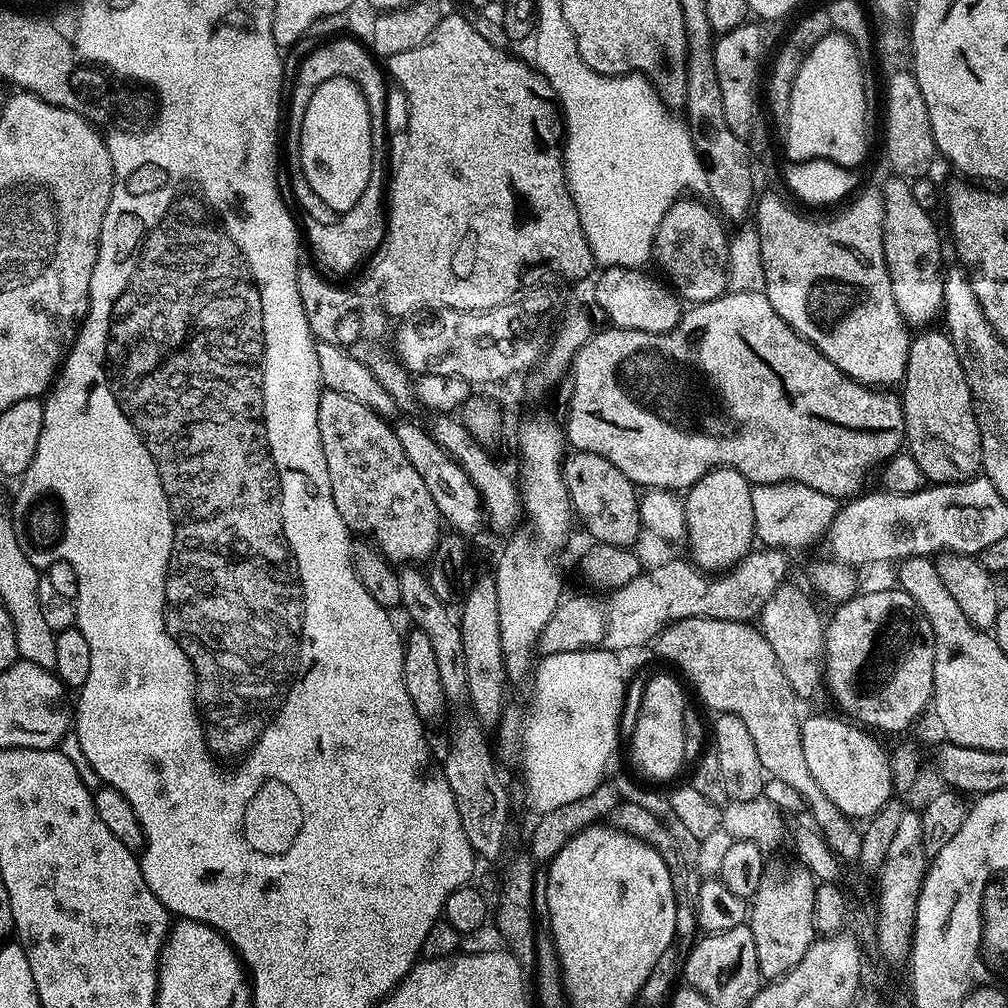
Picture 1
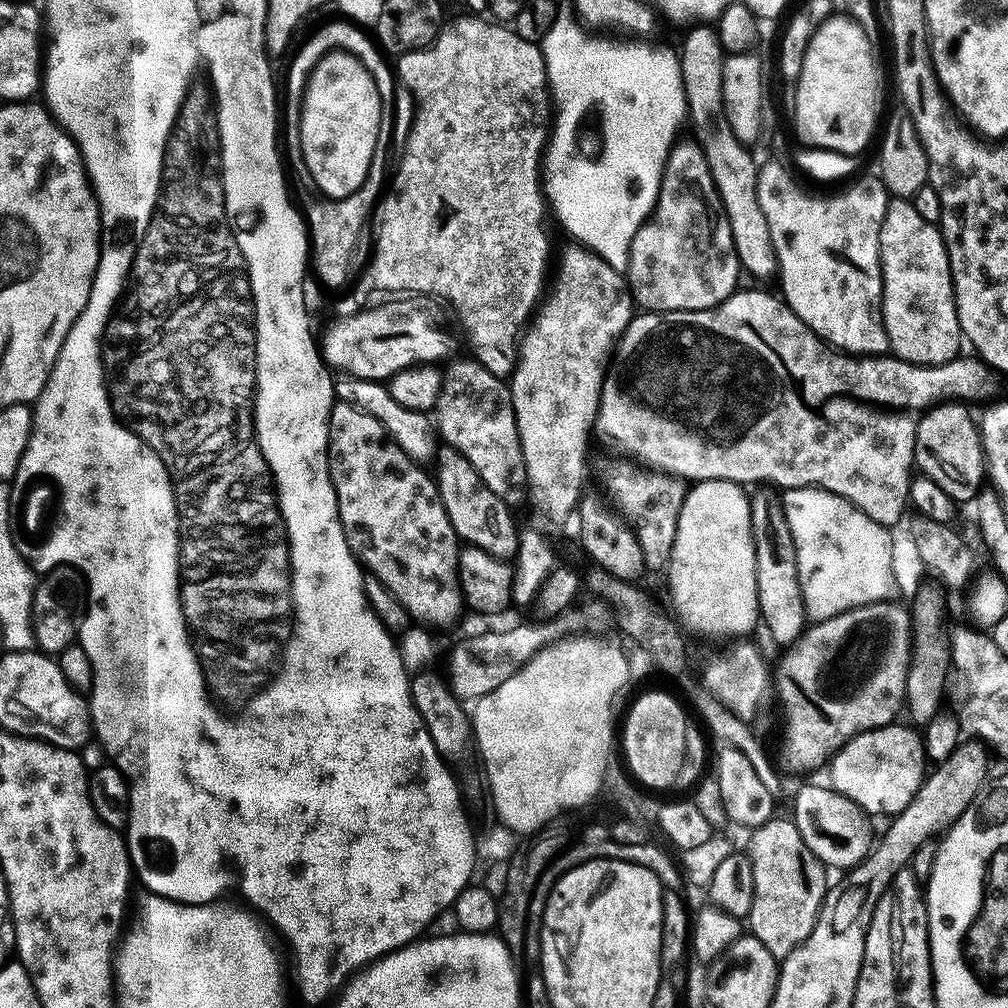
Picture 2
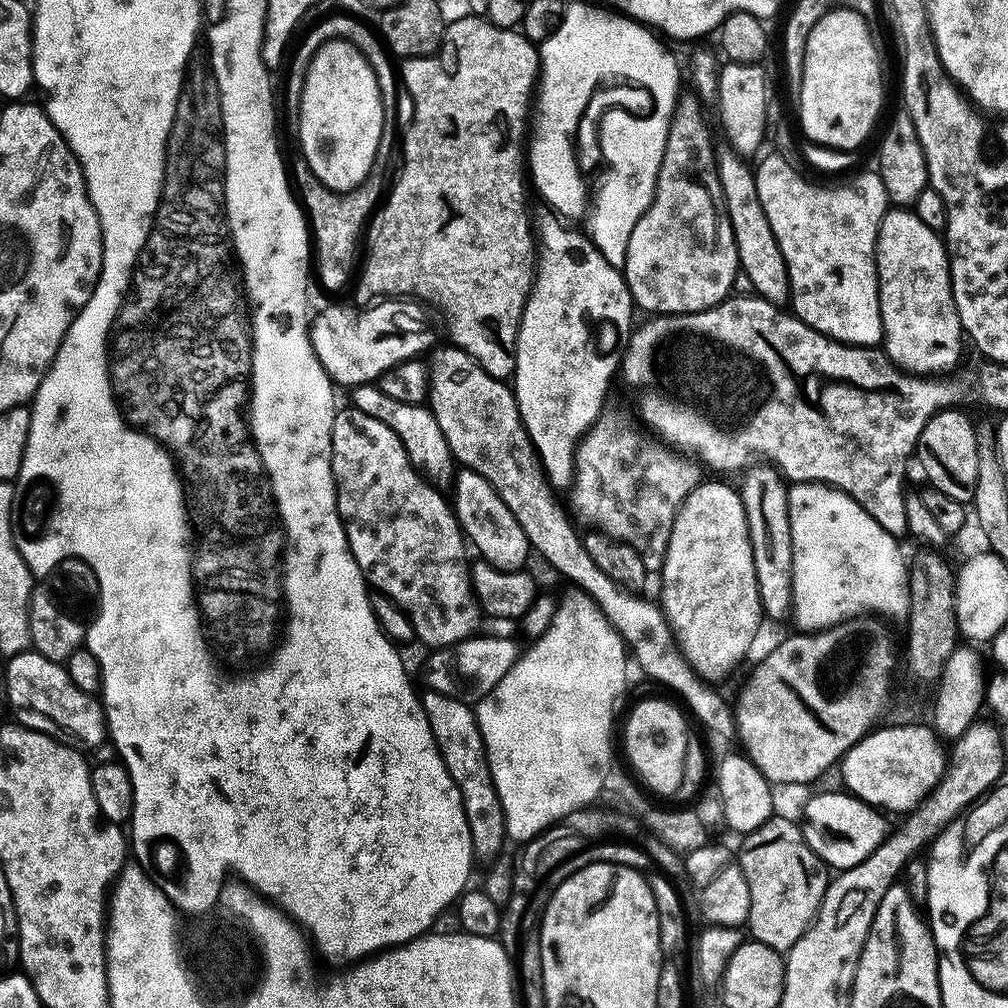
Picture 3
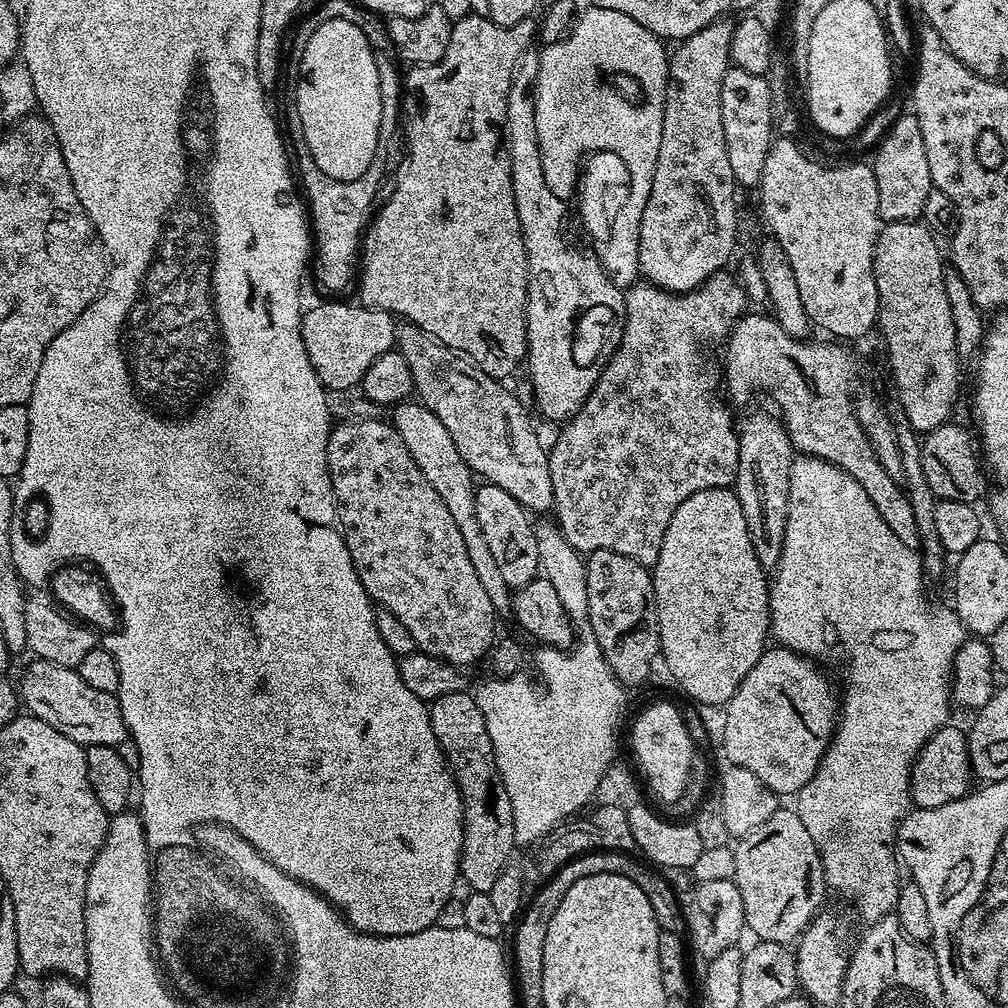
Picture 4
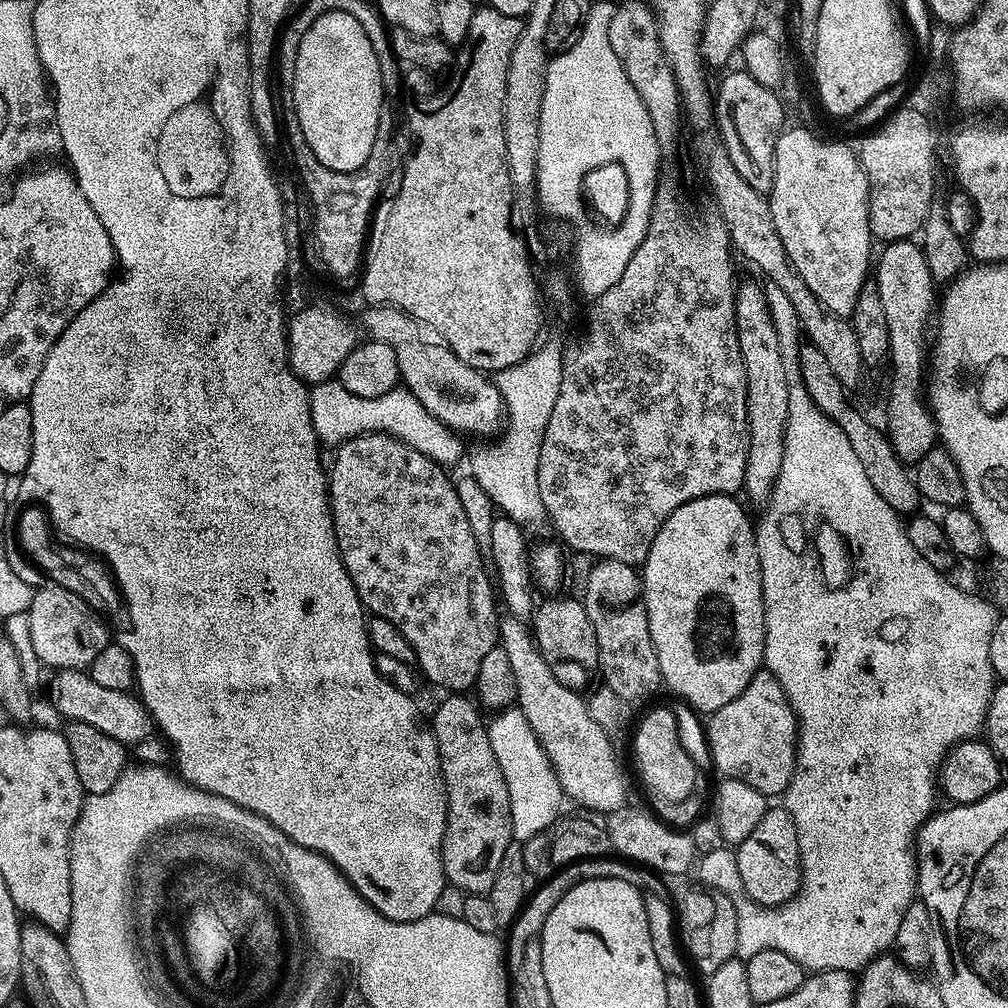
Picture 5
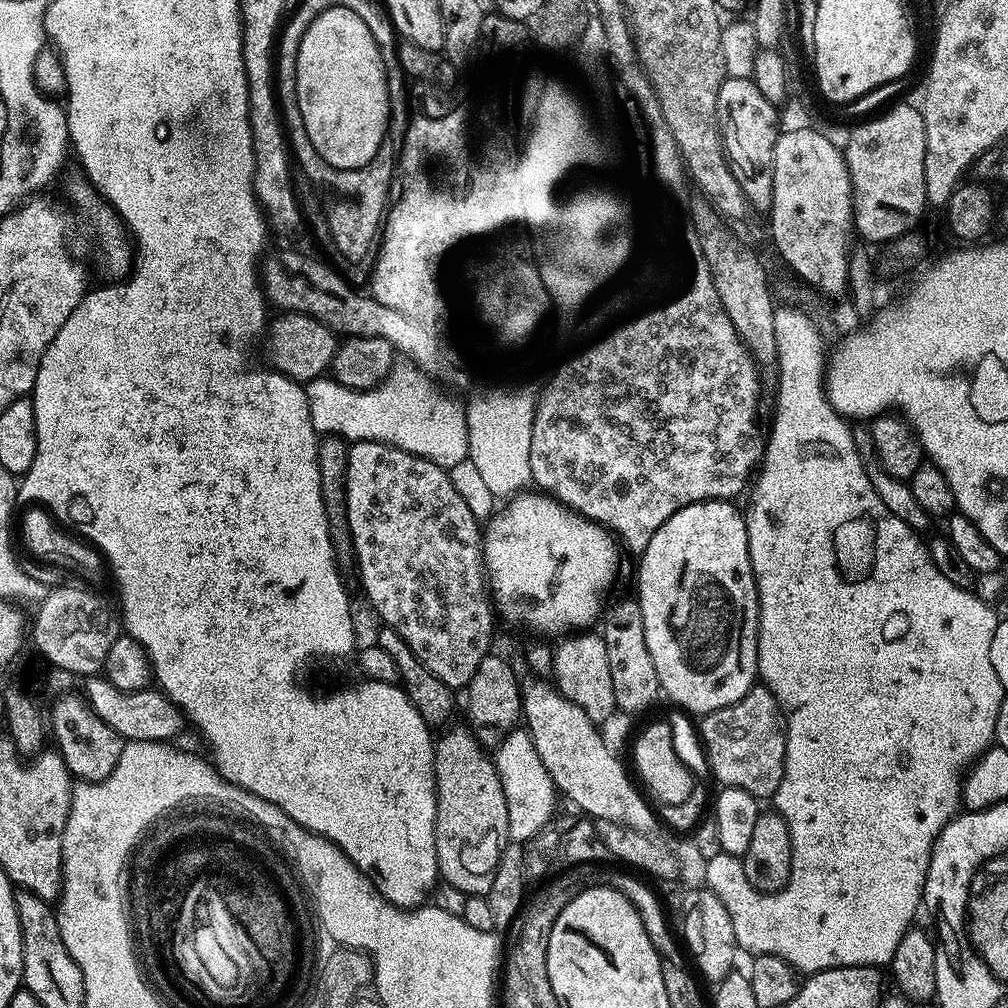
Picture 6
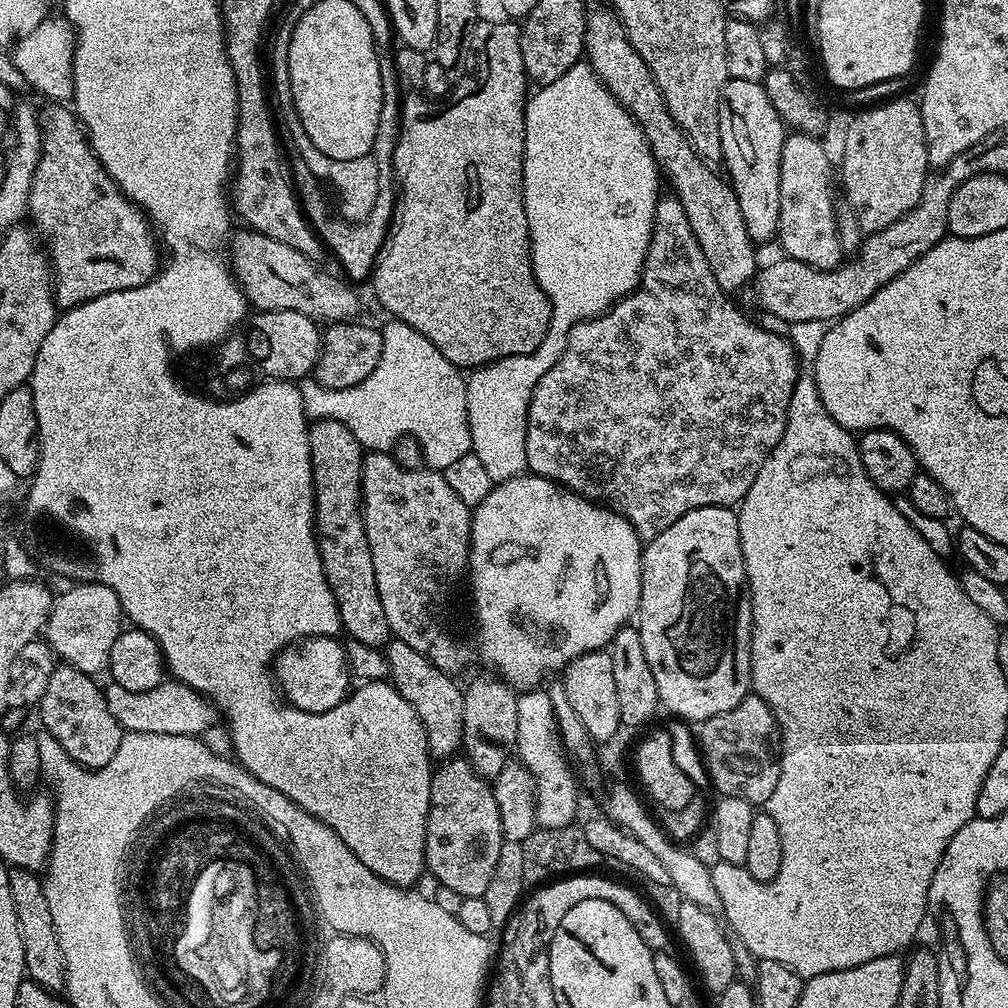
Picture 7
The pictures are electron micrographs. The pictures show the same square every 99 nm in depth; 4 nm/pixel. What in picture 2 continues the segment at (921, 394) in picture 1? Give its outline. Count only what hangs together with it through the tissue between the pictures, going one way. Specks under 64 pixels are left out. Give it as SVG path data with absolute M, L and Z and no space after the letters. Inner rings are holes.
M940 402L929 407L916 422L915 467L928 476L950 498L957 502L975 501L986 480L984 445L980 443L980 429L964 402Z

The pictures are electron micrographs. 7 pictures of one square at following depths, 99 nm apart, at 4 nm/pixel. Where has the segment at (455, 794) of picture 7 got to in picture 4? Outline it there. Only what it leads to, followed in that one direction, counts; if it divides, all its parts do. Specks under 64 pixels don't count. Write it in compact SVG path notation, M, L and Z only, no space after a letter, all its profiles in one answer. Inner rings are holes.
M471 691L442 694L442 698L431 701L428 709L430 726L434 730L434 738L438 738L444 759L448 761L448 769L456 780L456 785L464 807L464 841L460 851L460 876L463 883L468 884L474 892L486 892L494 886L498 874L502 874L502 866L514 855L517 847L514 838L514 810L510 810L510 794L506 794L506 786L502 786L502 778L498 774L498 766L494 758L494 746L490 742L490 730L486 730L486 718L482 718L482 710L478 710L478 702Z

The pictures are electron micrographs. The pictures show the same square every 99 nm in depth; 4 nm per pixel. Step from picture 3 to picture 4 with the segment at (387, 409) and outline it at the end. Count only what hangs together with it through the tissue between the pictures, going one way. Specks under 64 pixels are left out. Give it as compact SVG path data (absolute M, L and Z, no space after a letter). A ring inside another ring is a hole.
M401 402L395 405L391 412L392 428L398 430L402 442L406 442L406 450L410 450L410 456L414 458L418 470L422 470L422 478L426 478L426 482L434 486L438 498L446 502L446 510L450 510L454 522L458 525L458 530L462 533L462 542L466 542L466 554L474 565L474 571L478 573L478 582L482 582L486 594L490 594L490 602L494 606L497 617L511 617L512 592L505 579L502 578L497 563L494 562L493 553L486 544L481 523L478 522L478 510L476 509L478 484L474 479L472 467L464 461L462 454L458 454L458 446L454 446L454 438L450 438L450 430L442 426L438 414L434 414L425 404Z

